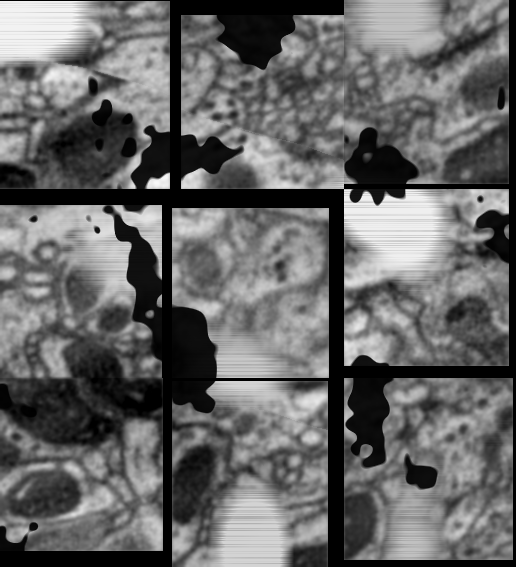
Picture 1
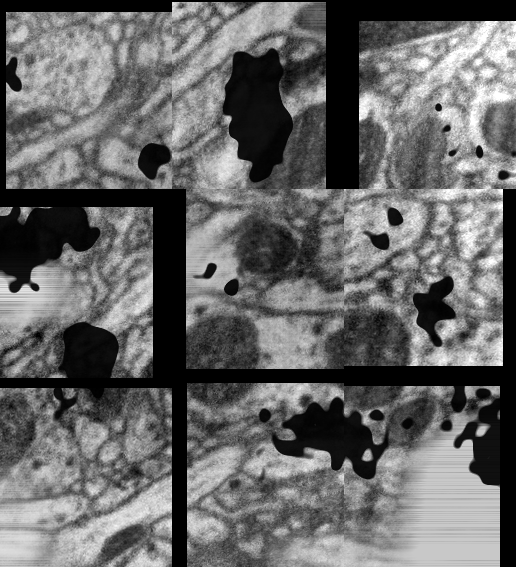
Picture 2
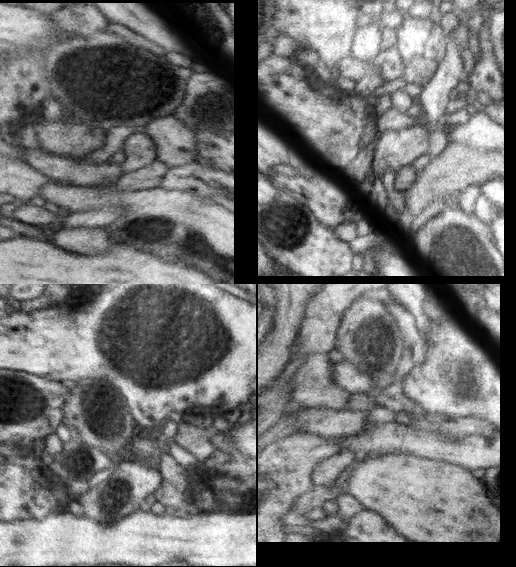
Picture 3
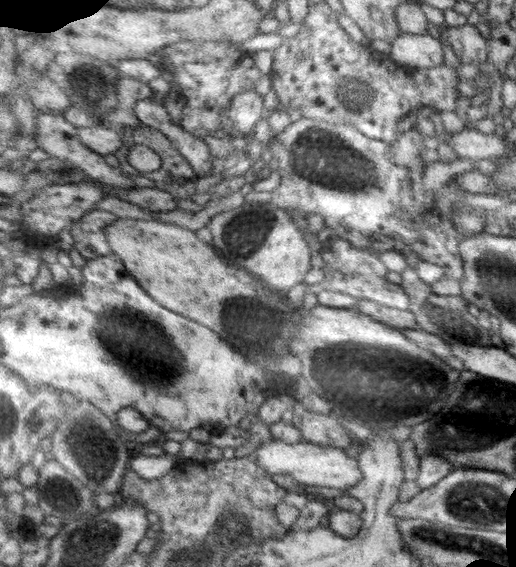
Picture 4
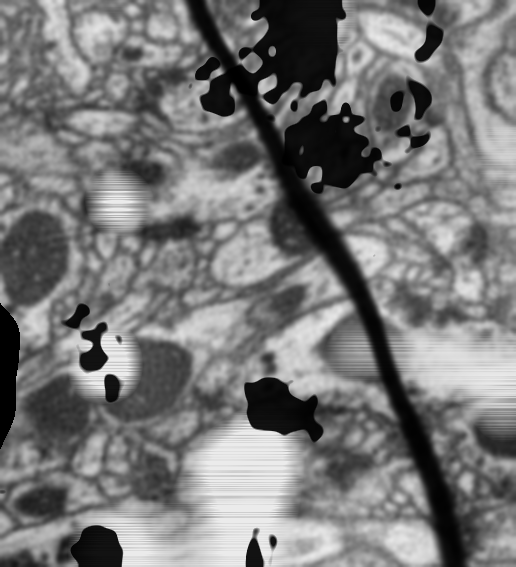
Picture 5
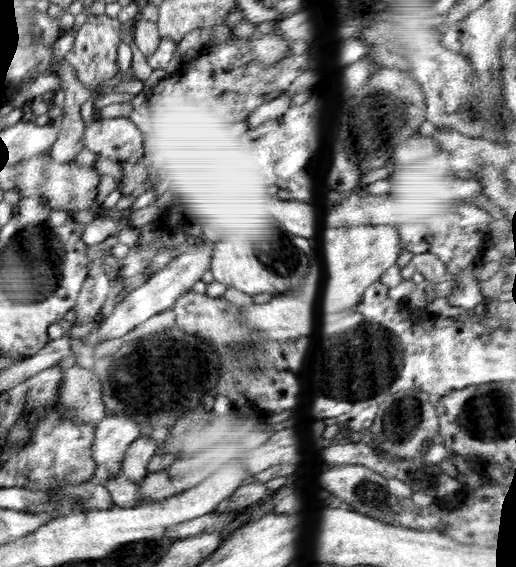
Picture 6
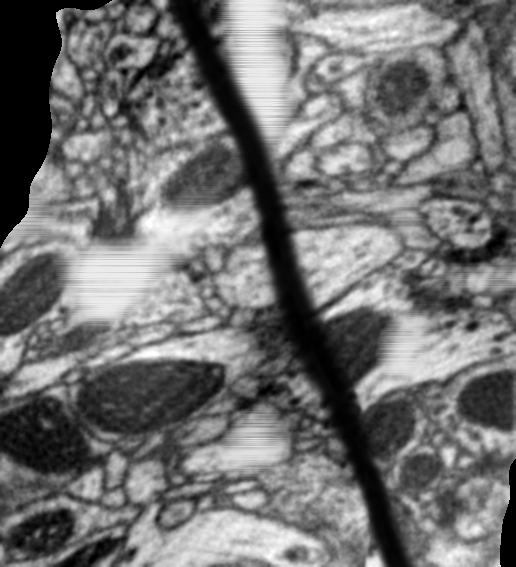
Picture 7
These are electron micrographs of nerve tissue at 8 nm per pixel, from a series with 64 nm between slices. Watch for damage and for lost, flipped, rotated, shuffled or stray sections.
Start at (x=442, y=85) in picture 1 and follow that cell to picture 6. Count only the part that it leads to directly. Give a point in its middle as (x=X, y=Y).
(x=211, y=93)

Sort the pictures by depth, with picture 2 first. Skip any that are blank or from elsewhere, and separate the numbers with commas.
2, 6, 3, 5, 7, 4, 1

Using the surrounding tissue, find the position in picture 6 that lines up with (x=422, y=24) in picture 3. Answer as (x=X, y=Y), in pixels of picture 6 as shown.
(x=95, y=23)

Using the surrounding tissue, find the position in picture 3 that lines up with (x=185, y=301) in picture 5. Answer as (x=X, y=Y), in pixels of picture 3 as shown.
(x=68, y=7)

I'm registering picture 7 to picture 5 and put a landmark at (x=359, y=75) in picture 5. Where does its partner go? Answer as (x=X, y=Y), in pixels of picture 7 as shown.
(x=341, y=84)

